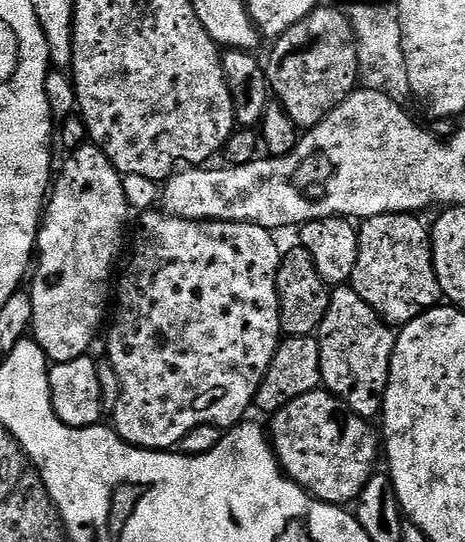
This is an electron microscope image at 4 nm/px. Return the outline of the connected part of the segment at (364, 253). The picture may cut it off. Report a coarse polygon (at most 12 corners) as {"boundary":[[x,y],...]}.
{"boundary":[[358,226],[351,288],[392,327],[440,304],[428,226]]}

